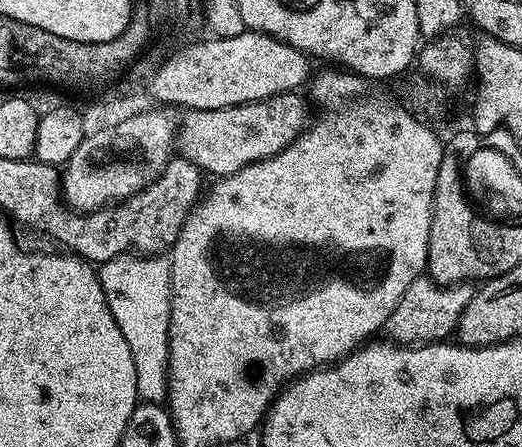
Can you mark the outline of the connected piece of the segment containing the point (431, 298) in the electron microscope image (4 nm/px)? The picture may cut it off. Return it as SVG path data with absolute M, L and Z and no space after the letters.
M428 275L419 276L403 291L403 299L391 311L384 332L403 345L444 342L456 334L461 312L471 303L474 292L474 286L469 283L440 285Z

